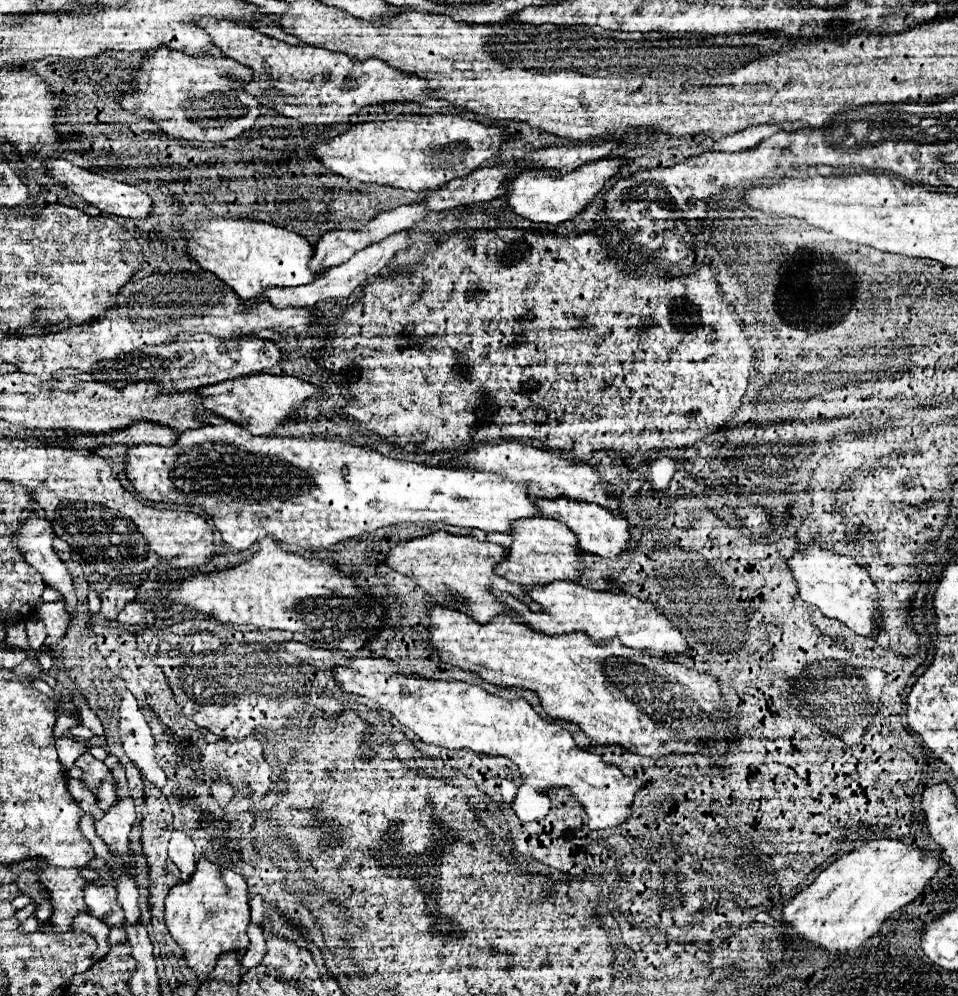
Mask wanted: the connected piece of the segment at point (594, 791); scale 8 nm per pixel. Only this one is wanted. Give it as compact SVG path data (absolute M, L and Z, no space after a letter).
M338 667L334 671L340 687L356 697L358 705L370 705L370 709L386 709L405 729L414 731L418 739L428 745L446 749L470 749L478 755L502 755L516 763L520 771L520 779L524 781L524 791L550 795L554 789L568 789L570 795L584 807L588 813L590 829L608 829L618 827L632 815L634 793L642 789L642 781L626 777L616 765L604 763L598 755L580 749L570 731L566 731L560 723L550 723L540 717L526 699L502 699L498 695L486 693L480 685L468 685L462 681L432 681L422 677L402 677L402 675L362 675L352 667Z

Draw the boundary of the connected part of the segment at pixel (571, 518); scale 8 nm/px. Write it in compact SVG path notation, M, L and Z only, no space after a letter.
M564 497L552 499L552 501L538 499L536 505L538 505L538 509L544 517L564 521L578 535L580 549L586 551L586 553L594 553L594 555L600 555L600 557L606 557L606 559L614 559L622 551L628 549L628 543L630 543L632 535L630 535L630 525L622 515L616 515L616 513L612 513L612 511L600 507L600 505L576 503L576 501L568 501Z

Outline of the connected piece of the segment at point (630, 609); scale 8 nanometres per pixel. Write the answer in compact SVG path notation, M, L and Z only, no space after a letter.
M554 581L550 585L538 585L528 591L528 597L542 605L544 611L532 613L526 603L514 599L508 593L500 593L500 603L508 605L512 613L522 617L532 629L546 633L546 635L560 635L572 631L584 631L592 641L610 641L620 639L630 649L650 649L656 653L666 653L676 657L688 651L688 641L676 629L664 613L660 613L652 603L644 603L628 593L614 593L614 591L592 591L580 583L572 581Z

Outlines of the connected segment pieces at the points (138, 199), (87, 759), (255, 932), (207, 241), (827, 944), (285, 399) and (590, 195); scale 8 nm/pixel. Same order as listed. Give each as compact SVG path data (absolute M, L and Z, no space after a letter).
M50 159L44 163L44 173L54 177L60 185L64 185L68 191L72 191L74 195L78 195L82 201L86 201L88 205L94 205L98 207L100 211L104 213L110 213L110 215L118 215L118 217L132 217L132 219L146 219L152 211L152 203L150 203L150 197L140 191L138 187L134 185L126 185L126 183L118 183L118 181L112 181L112 179L106 179L98 173L92 173L92 171L86 171L86 169L80 169L76 165L72 165L70 161L66 159Z
M86 751L86 755L82 755L78 761L76 761L76 767L82 769L82 783L96 795L98 793L98 787L100 787L100 781L104 779L106 775L106 765L98 759L94 759L90 755L90 751Z
M250 923L248 927L248 937L250 937L250 947L242 957L242 967L244 969L252 969L256 965L260 965L264 953L266 953L266 939L260 927L256 927L254 923Z
M212 217L184 223L182 233L192 261L230 285L244 301L254 299L266 287L296 287L306 285L318 277L308 269L308 261L314 255L312 245L296 233L264 221Z
M874 839L842 855L816 881L802 889L782 909L784 919L806 943L824 949L826 953L848 953L862 947L866 939L878 933L888 915L912 903L932 881L942 859L928 855L916 845L906 845L896 839Z
M252 373L252 375L238 377L234 381L232 391L214 395L214 397L204 397L202 405L206 411L210 409L212 413L216 413L220 417L226 417L232 423L238 423L254 435L272 435L272 431L284 419L288 419L288 415L296 409L296 405L300 405L308 397L320 395L322 391L324 389L310 385L298 377L288 377L288 375L274 377L274 375L266 375L266 373Z
M608 157L608 159L582 165L580 169L568 175L558 175L556 171L548 171L548 169L524 171L522 175L518 175L516 179L504 185L508 191L506 195L508 207L530 221L542 221L550 225L572 221L578 213L582 213L594 201L594 197L604 189L606 181L610 181L612 177L620 173L620 167L624 163L626 159L622 157Z

